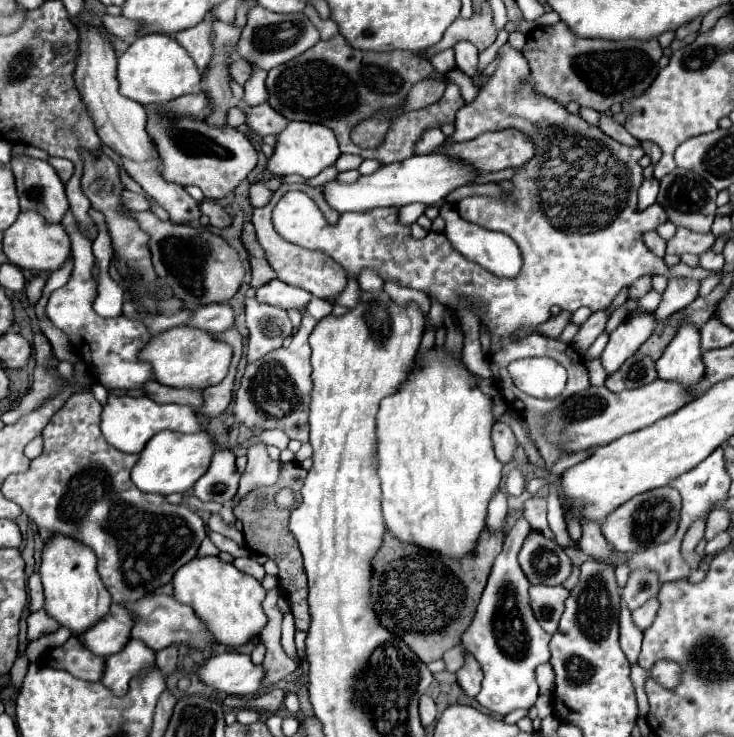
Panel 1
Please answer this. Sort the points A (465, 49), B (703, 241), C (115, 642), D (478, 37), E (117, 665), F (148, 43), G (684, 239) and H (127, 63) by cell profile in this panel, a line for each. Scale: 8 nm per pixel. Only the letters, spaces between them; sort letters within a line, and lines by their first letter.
A
B G
C
D
E
F H

